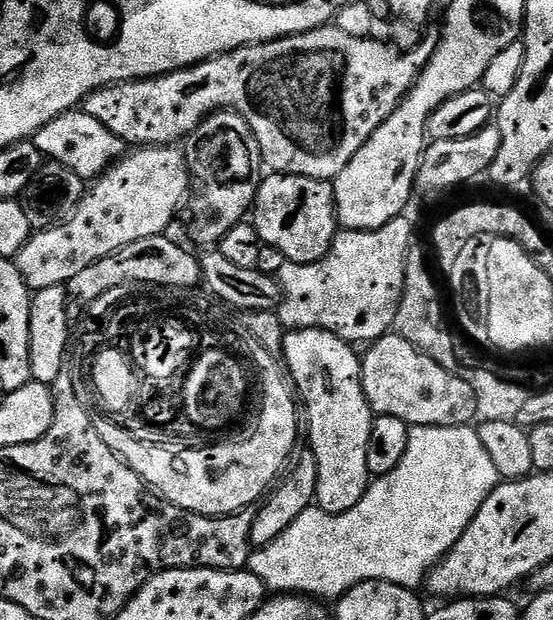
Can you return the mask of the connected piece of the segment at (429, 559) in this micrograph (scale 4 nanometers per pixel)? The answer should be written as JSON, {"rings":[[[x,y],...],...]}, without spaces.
{"rings":[[[418,425],[409,428],[406,455],[385,477],[369,484],[364,497],[350,511],[335,515],[313,507],[302,511],[274,543],[257,548],[248,557],[247,570],[262,579],[265,590],[280,595],[303,595],[313,599],[339,599],[358,583],[389,581],[419,590],[428,572],[458,543],[462,531],[474,519],[484,500],[501,480],[475,428],[462,425]]]}

